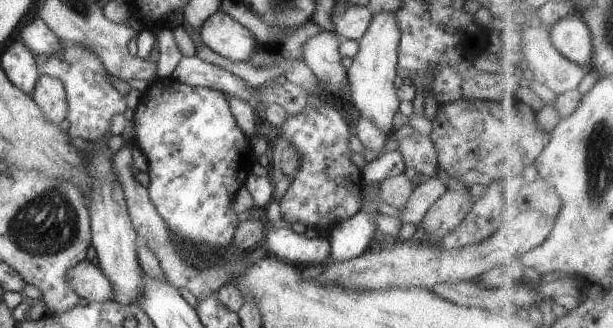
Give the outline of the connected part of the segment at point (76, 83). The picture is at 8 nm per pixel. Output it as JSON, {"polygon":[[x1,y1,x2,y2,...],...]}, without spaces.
{"polygon":[[59,39,63,52,37,55,36,62,40,64,44,75,57,78,64,85,68,112,65,129,72,139,84,138,90,142,99,143,110,133,110,120,116,114,123,114,127,107,122,104,118,90,109,81,109,72,101,58,84,44]]}

